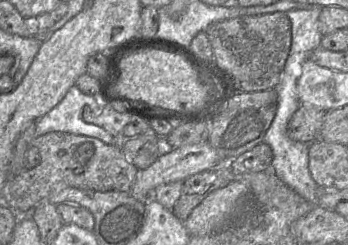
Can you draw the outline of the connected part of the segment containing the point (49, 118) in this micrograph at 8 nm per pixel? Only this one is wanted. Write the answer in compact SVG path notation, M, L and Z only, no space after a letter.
M74 85L55 107L35 123L35 135L67 132L94 137L106 144L121 145L120 136L113 137L105 129L84 120L84 115L88 118L98 117L103 105L102 100L84 94Z

